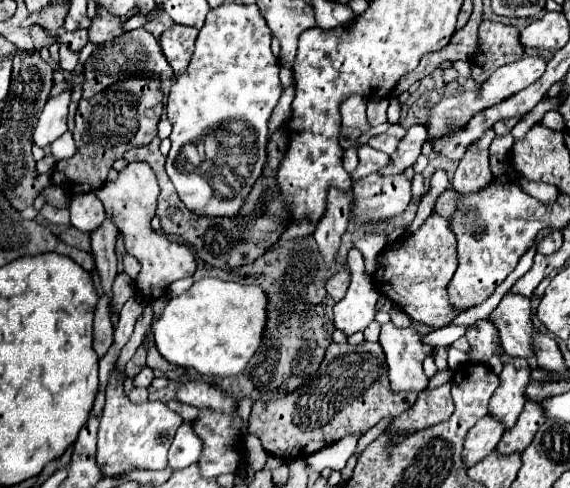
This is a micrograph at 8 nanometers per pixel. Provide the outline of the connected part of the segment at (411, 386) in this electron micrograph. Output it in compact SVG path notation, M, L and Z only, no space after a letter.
M393 323L381 327L379 343L387 355L389 381L395 393L415 391L421 393L427 389L429 379L423 373L423 359L433 353L433 347L421 343L421 335L407 327L399 329Z

